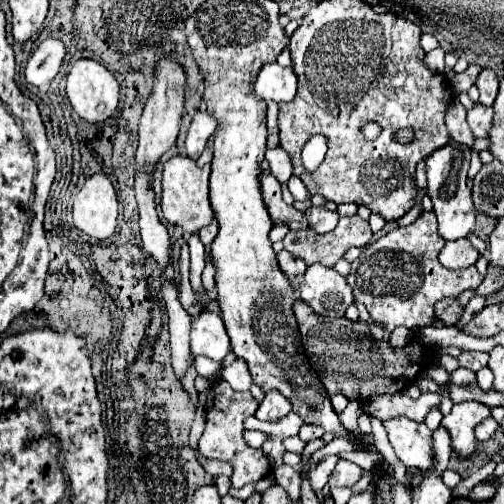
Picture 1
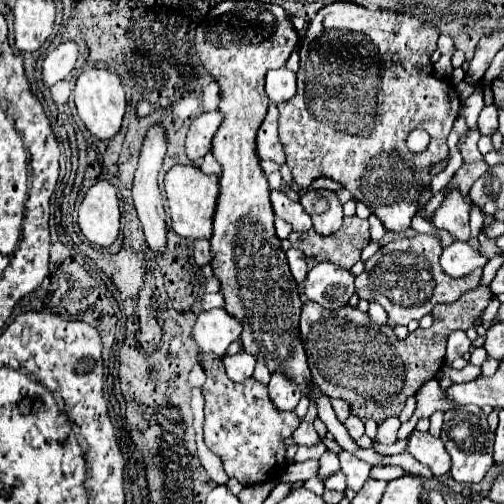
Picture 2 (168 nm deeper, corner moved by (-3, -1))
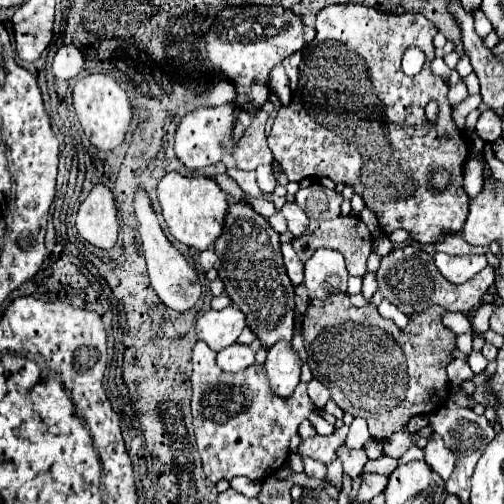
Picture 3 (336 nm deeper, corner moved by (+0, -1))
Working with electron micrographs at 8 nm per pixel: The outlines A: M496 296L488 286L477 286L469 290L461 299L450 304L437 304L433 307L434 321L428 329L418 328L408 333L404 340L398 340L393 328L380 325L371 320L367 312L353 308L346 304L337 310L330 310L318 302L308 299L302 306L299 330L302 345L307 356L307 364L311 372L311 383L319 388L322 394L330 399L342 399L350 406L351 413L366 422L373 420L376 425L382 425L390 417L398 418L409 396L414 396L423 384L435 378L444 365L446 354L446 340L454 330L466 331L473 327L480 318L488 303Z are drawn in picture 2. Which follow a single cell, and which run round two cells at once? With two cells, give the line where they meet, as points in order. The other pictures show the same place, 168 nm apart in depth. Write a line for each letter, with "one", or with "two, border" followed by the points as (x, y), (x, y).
A: one

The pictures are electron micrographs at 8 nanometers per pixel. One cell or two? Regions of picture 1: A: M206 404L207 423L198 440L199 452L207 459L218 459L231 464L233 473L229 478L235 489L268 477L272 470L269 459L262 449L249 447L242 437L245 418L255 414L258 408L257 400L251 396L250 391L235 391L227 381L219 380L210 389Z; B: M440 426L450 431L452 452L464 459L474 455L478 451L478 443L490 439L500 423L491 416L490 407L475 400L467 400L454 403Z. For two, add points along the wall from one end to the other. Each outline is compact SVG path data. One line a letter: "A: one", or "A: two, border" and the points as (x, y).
A: one
B: two, border (490, 416), (484, 418), (473, 430), (474, 438), (478, 442)

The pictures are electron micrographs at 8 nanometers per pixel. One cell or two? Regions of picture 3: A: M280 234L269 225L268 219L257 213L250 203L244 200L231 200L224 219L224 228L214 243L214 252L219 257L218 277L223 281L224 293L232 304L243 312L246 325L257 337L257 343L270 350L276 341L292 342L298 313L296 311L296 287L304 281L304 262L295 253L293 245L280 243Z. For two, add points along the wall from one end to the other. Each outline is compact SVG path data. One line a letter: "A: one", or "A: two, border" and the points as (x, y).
A: two, border (280, 243), (279, 250), (286, 274), (295, 287)

